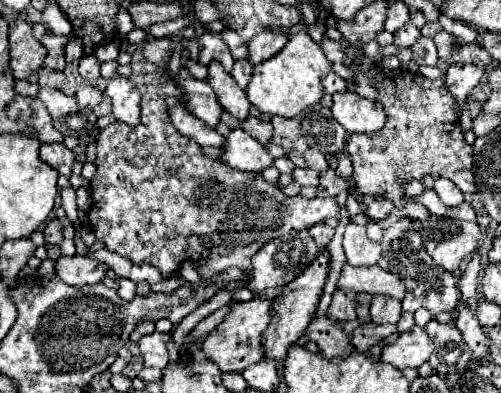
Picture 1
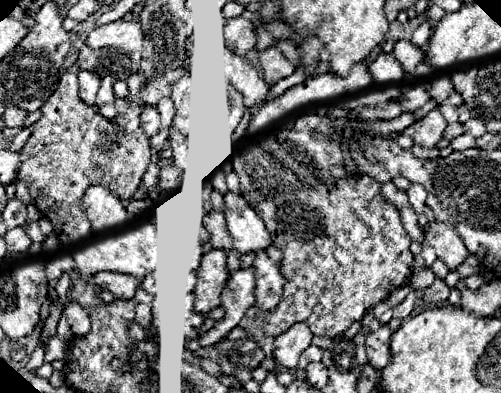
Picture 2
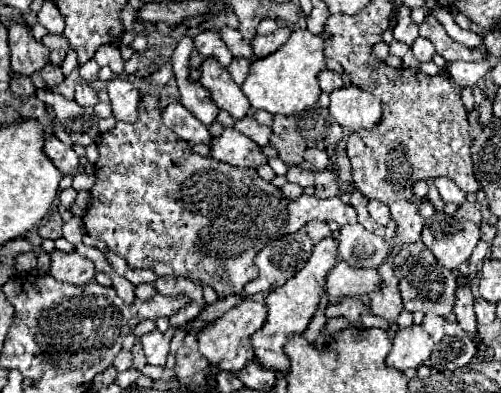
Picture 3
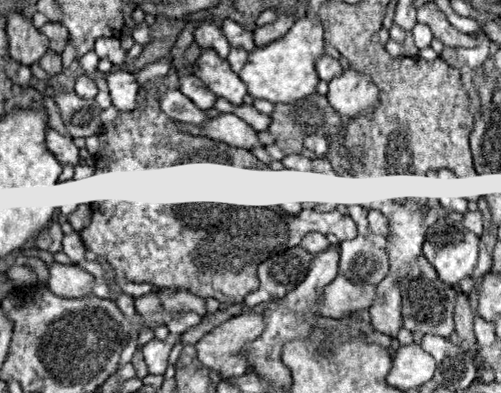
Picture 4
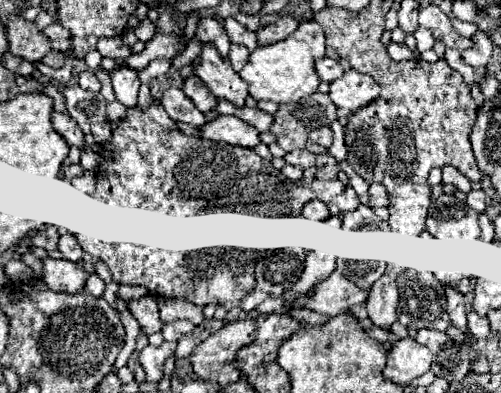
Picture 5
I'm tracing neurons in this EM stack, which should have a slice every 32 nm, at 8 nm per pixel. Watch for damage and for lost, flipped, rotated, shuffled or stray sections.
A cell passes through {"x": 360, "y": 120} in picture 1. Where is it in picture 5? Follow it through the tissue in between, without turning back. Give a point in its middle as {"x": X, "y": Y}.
{"x": 356, "y": 89}

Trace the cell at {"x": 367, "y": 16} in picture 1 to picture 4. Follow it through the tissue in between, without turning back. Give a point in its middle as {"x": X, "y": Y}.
{"x": 423, "y": 120}

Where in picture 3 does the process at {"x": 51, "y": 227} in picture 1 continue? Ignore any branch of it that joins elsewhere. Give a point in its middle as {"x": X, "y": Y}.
{"x": 51, "y": 229}

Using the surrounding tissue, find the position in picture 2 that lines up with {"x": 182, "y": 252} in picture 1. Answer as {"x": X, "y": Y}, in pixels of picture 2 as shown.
{"x": 348, "y": 188}

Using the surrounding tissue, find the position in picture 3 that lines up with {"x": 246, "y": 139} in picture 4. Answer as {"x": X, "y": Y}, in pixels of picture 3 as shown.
{"x": 247, "y": 155}

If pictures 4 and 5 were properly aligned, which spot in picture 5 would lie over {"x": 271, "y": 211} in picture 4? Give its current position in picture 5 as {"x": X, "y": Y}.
{"x": 274, "y": 177}

